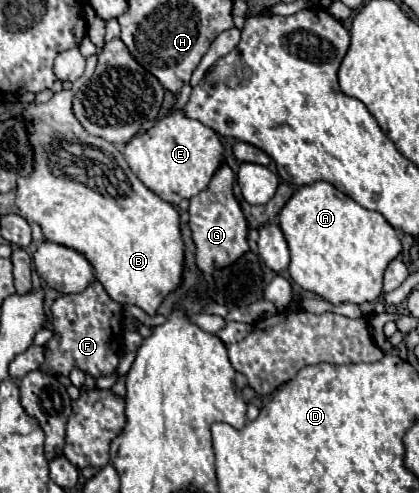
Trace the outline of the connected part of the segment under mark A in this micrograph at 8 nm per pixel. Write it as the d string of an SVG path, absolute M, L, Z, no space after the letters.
M323 180L295 190L295 194L289 198L279 214L279 226L291 250L289 274L293 282L297 282L303 290L323 296L323 300L331 304L363 304L377 300L383 294L383 272L387 264L401 254L401 240L395 228L383 218L383 214L359 206L353 198Z

